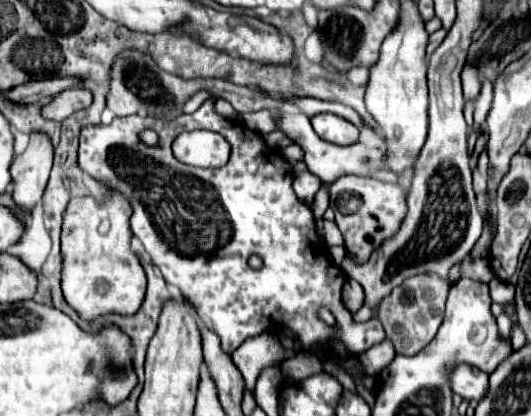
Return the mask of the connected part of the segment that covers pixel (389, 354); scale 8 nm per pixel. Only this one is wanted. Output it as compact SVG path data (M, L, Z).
M383 340L381 344L371 346L371 350L365 350L365 354L361 354L359 358L363 360L367 374L379 374L393 360L393 356L393 346L389 346L389 340Z

